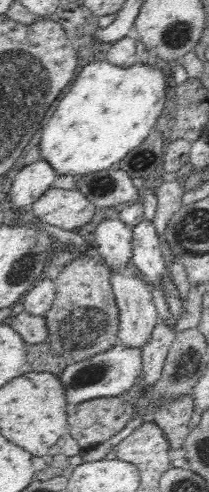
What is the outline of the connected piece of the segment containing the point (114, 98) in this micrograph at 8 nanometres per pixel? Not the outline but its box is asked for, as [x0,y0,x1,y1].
[38,60,167,178]

